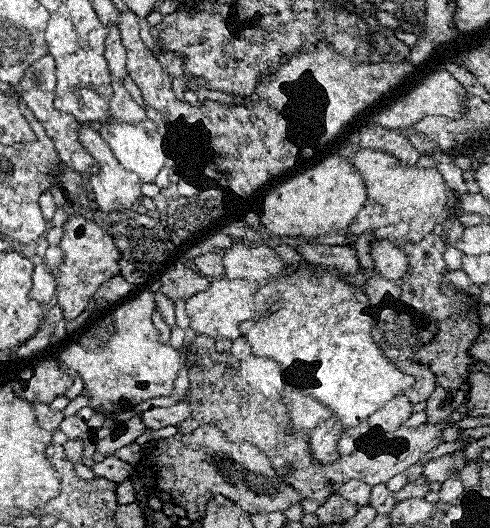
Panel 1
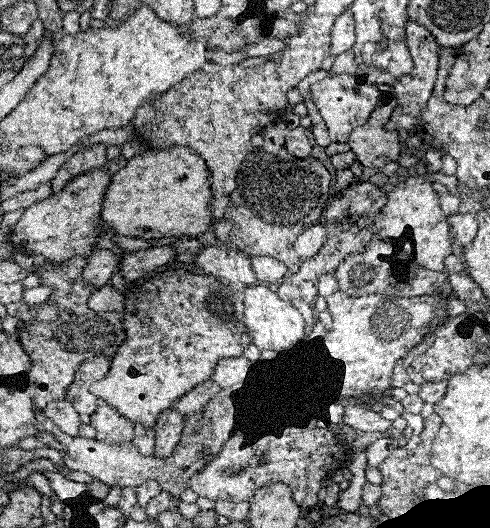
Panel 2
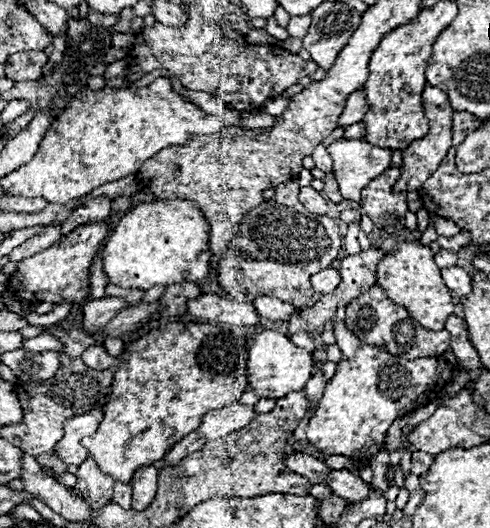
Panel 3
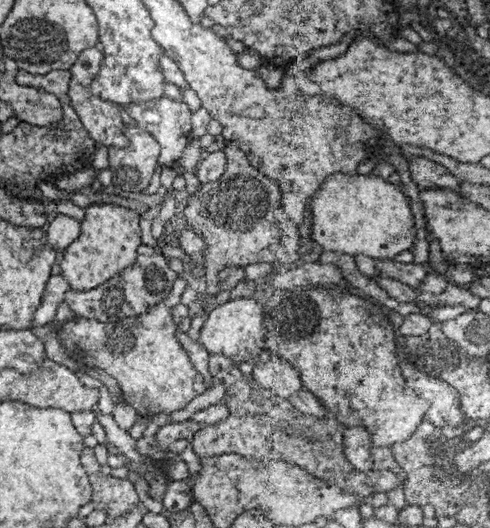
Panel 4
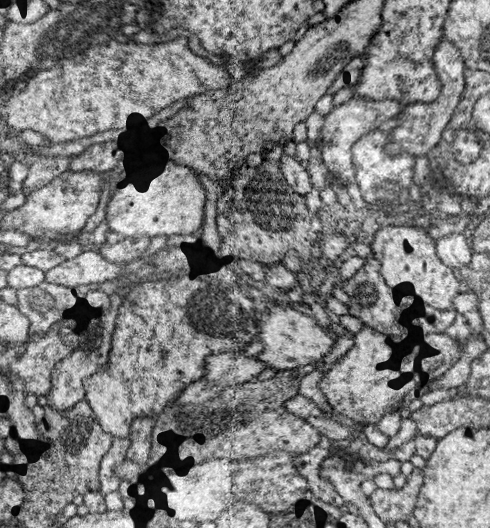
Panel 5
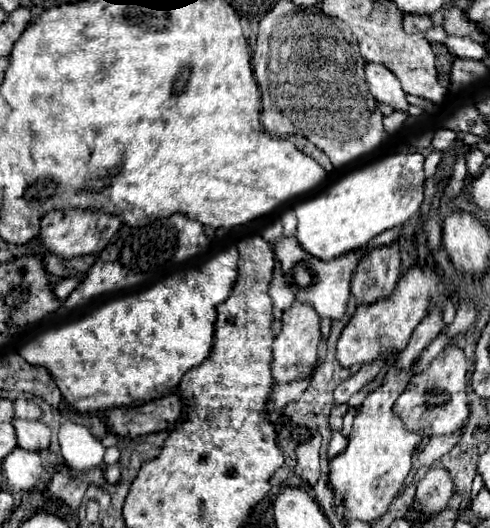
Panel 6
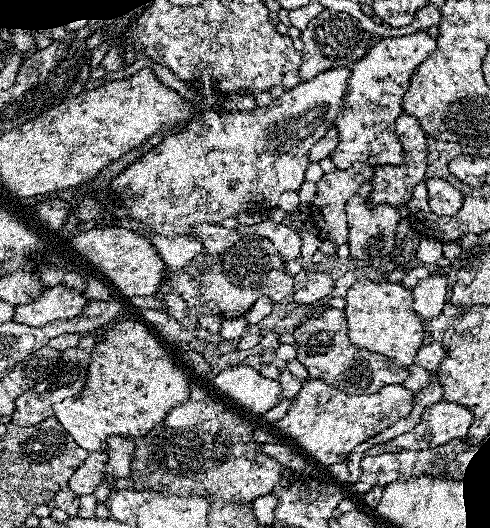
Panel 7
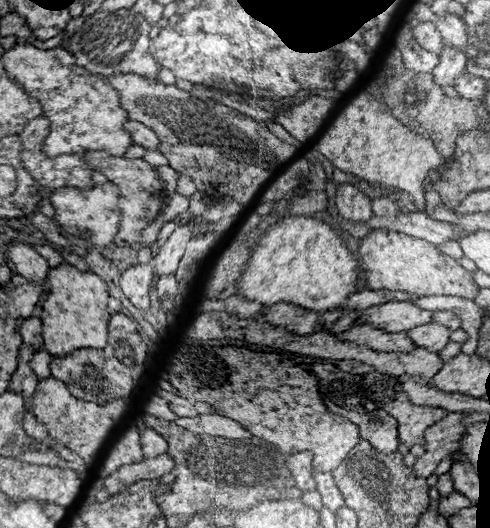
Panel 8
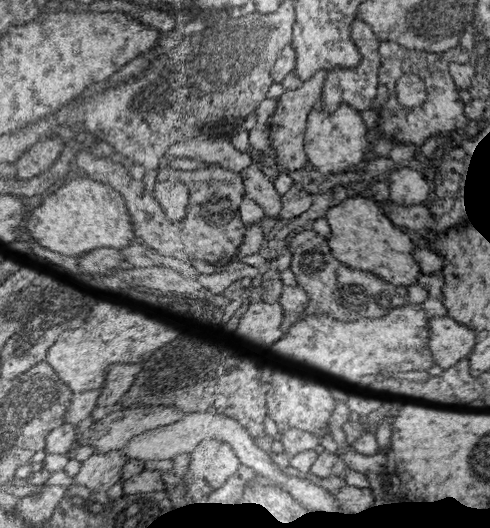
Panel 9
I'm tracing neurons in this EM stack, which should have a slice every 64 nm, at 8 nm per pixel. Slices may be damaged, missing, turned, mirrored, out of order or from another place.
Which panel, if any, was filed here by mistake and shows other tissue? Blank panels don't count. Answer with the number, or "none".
6

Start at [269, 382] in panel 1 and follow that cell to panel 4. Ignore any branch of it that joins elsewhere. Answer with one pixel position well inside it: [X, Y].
[274, 375]

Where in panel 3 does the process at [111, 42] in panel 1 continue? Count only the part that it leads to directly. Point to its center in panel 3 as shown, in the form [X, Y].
[356, 110]

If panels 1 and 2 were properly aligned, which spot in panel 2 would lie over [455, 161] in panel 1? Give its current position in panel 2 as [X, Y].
[10, 199]

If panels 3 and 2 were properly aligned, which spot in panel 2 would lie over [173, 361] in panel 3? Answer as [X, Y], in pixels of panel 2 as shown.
[183, 306]

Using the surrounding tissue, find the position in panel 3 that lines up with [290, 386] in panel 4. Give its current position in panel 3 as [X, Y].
[214, 426]

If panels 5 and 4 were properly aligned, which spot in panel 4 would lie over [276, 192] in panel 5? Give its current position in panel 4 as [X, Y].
[231, 193]

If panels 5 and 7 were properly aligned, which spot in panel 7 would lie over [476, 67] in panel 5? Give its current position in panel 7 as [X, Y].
[441, 136]

